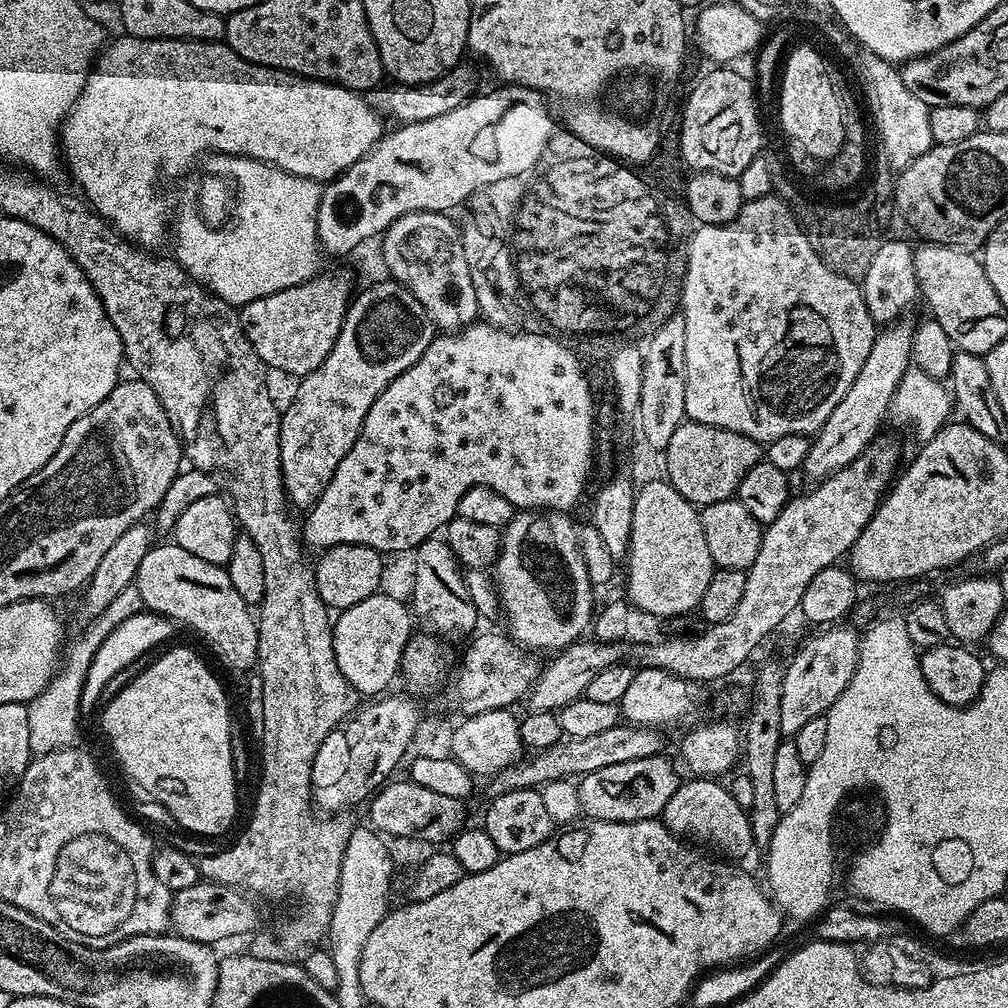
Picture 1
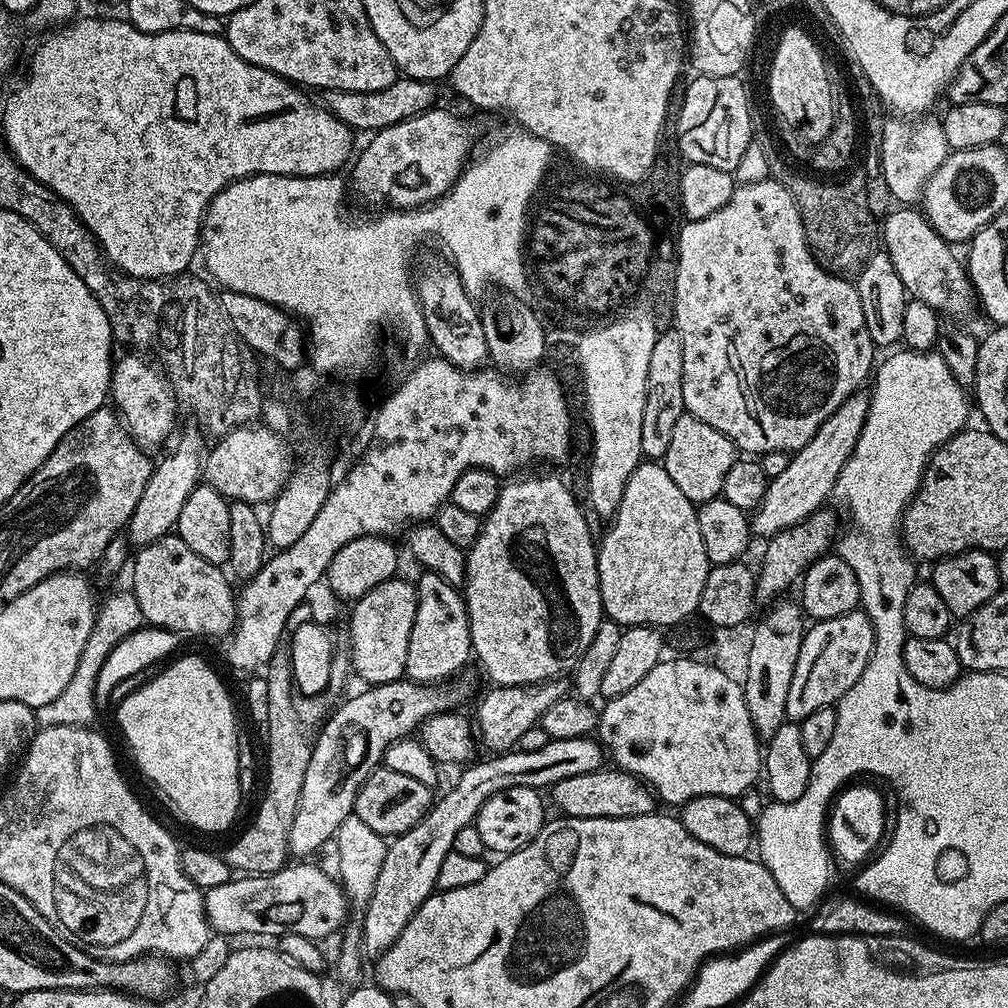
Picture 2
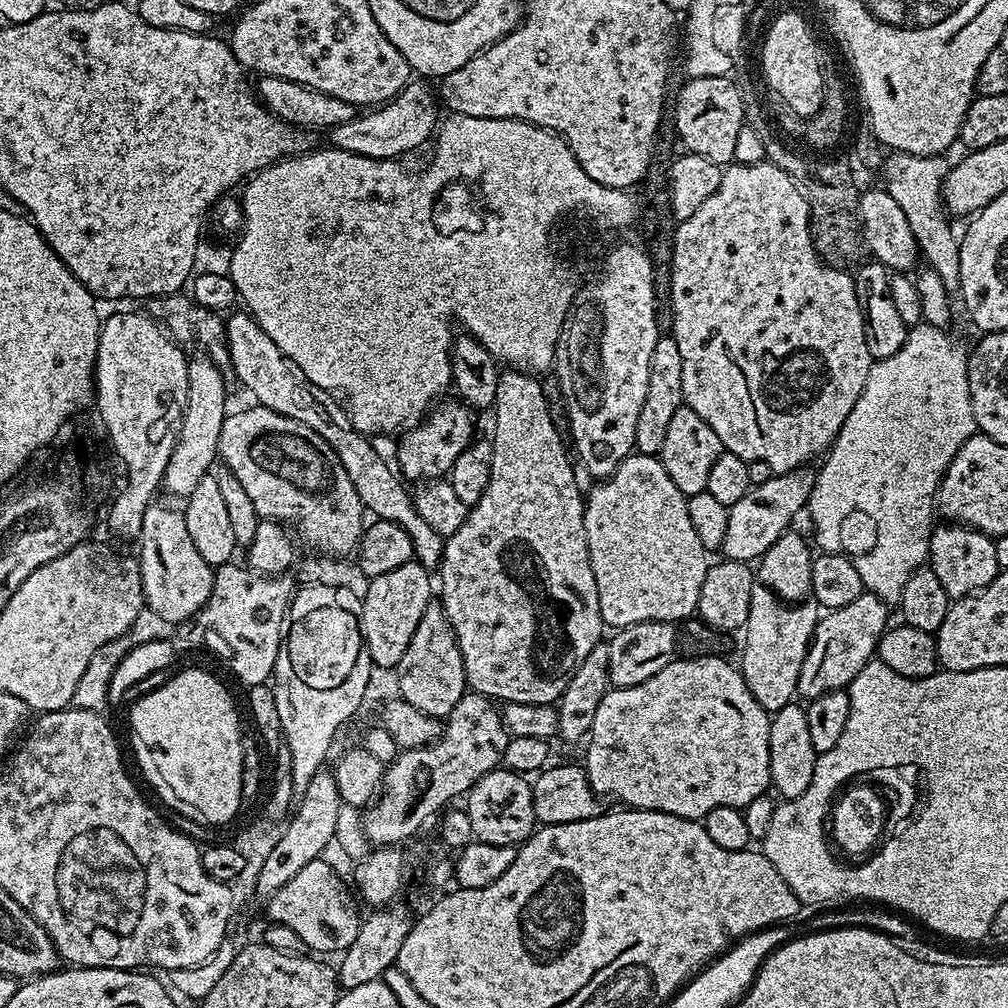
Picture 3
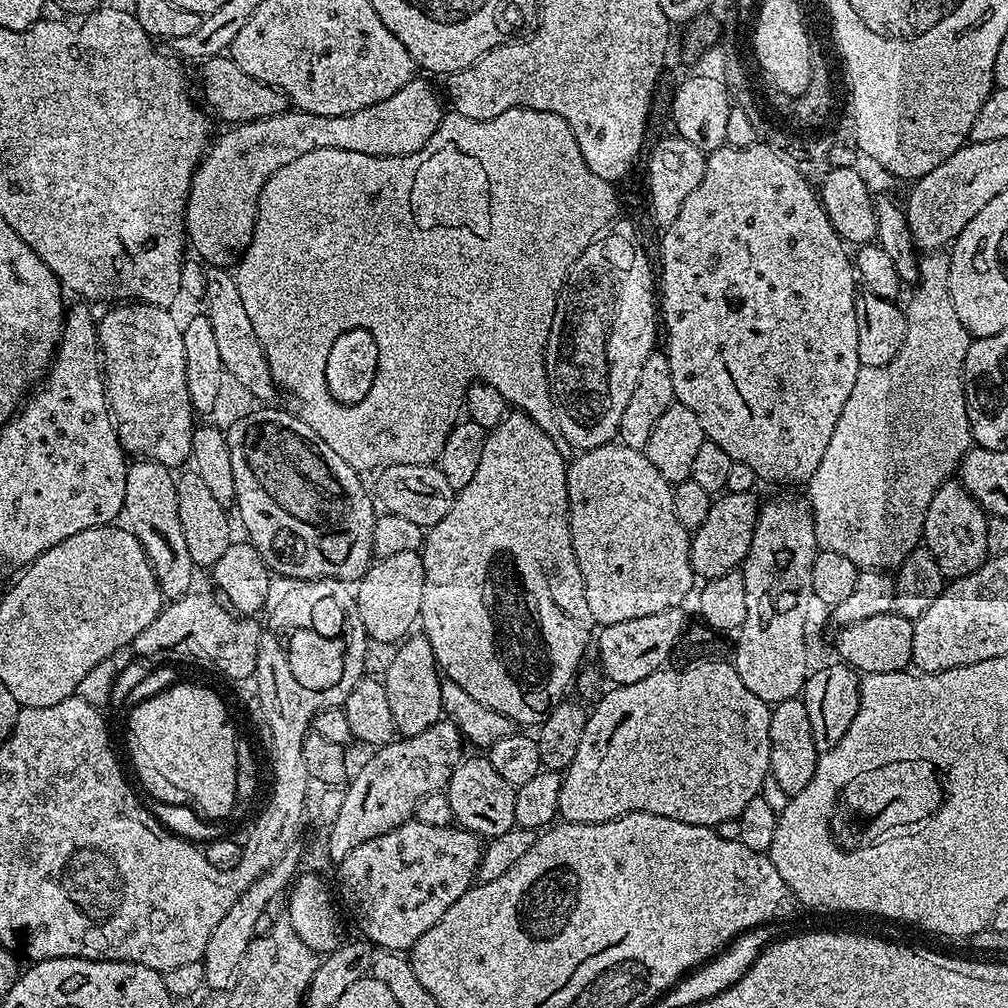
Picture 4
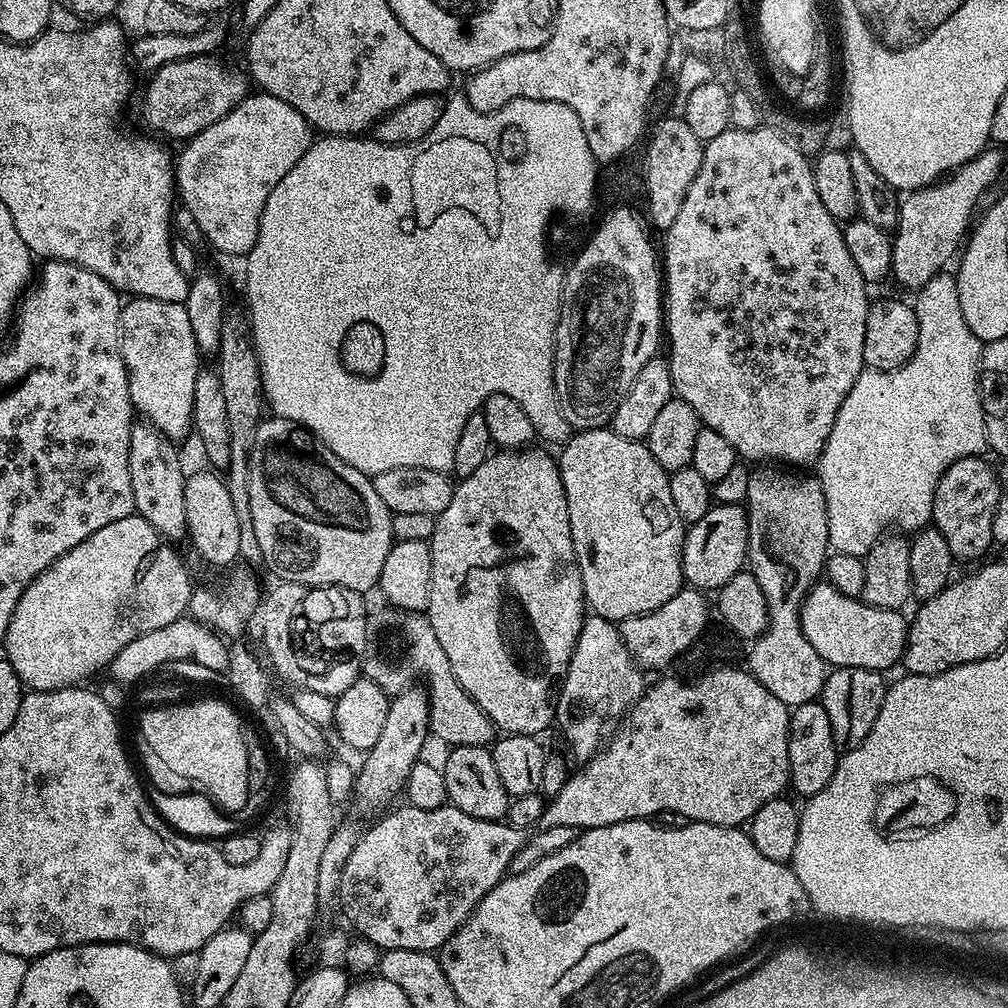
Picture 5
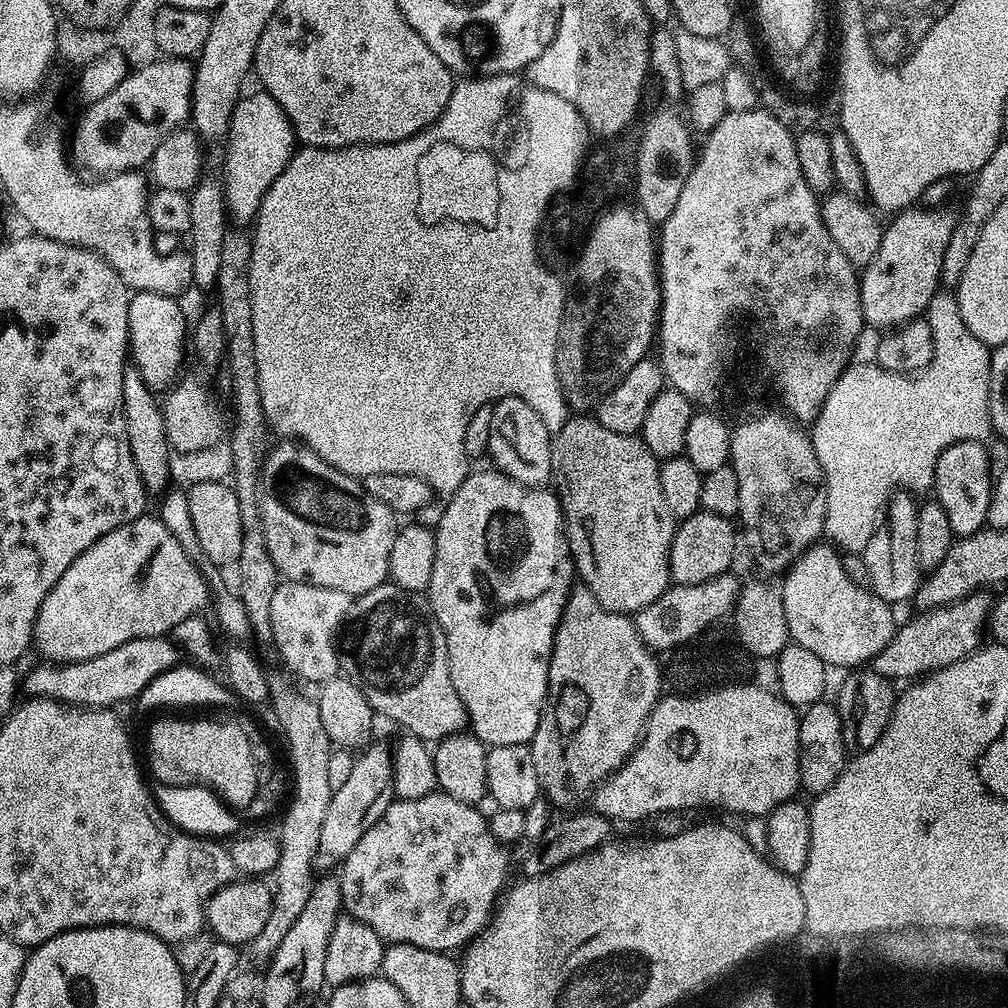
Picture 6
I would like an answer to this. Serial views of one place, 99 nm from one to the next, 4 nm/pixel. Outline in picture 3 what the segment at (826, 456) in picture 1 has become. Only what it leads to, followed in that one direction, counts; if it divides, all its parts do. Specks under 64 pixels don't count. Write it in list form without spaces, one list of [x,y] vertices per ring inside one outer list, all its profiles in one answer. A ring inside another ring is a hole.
[[[811,467],[795,468],[792,472],[774,474],[770,482],[762,482],[749,487],[738,502],[734,502],[728,510],[726,522],[726,538],[723,555],[730,560],[755,561],[764,555],[766,550],[784,532],[793,527],[792,519],[799,512],[805,511],[812,487],[816,485],[816,472]]]

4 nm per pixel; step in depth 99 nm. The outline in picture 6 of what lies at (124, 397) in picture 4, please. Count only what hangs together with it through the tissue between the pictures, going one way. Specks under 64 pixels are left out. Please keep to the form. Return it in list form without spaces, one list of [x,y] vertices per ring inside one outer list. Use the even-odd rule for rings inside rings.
[[[152,291],[135,292],[129,297],[127,326],[130,356],[143,380],[154,390],[167,389],[180,374],[188,342],[188,321],[178,303],[173,296]]]

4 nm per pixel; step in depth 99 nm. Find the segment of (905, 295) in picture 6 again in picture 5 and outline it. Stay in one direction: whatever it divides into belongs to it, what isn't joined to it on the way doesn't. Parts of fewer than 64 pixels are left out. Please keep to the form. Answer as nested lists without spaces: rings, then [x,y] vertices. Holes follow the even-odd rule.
[[[989,146],[955,172],[934,184],[927,184],[917,192],[907,193],[899,201],[900,218],[896,221],[892,236],[890,276],[893,281],[896,279],[902,287],[918,290],[926,286],[930,278],[949,267],[952,255],[954,260],[961,251],[962,241],[970,228],[968,219],[971,218],[980,195],[999,178],[1000,171],[1004,168],[1004,156],[999,151],[1003,152],[999,147]]]

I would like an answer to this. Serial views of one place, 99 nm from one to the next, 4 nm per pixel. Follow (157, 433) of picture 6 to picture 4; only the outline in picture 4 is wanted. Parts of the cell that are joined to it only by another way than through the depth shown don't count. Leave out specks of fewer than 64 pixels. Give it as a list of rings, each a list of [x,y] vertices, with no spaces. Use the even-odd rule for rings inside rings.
[[[136,458],[128,465],[126,474],[126,498],[123,519],[127,527],[142,542],[152,563],[160,590],[168,598],[179,598],[189,591],[194,565],[190,549],[186,546],[186,534],[182,534],[182,518],[178,518],[177,477],[173,469],[157,460]]]

